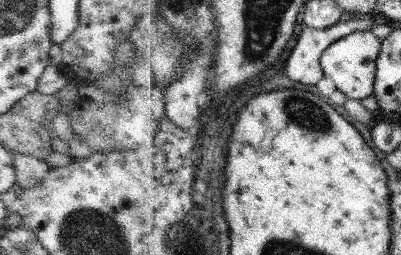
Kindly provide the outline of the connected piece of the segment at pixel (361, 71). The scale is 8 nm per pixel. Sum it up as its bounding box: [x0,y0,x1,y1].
[322,31,384,100]

